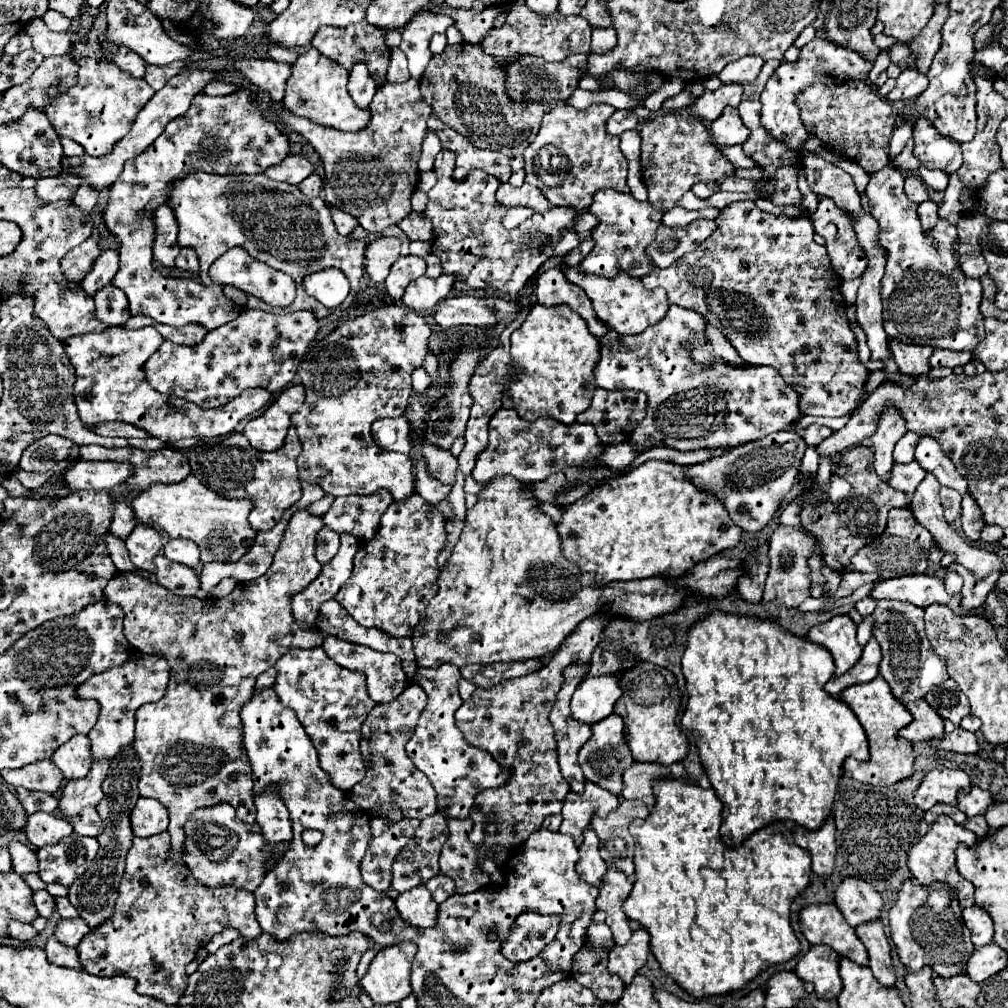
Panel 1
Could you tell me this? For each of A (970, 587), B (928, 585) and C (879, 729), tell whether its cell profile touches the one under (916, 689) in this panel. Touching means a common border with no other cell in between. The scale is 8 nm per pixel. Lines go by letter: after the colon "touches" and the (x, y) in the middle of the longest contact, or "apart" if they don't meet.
A: apart
B: touches (902, 601)
C: touches (890, 689)

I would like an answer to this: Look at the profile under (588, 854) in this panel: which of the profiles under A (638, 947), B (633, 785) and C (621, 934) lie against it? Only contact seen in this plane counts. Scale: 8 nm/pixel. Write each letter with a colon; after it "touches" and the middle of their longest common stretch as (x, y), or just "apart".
A: apart
B: apart
C: touches (602, 876)

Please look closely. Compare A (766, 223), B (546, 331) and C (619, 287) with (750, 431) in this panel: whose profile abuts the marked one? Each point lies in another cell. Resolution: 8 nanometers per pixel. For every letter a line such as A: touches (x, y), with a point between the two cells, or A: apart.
A: touches (783, 380)
B: touches (596, 362)
C: touches (641, 331)

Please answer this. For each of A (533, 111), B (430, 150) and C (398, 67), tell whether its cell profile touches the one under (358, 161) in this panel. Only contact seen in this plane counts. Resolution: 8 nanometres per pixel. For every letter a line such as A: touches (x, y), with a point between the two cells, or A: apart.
A: touches (424, 98)
B: touches (421, 151)
C: touches (399, 82)

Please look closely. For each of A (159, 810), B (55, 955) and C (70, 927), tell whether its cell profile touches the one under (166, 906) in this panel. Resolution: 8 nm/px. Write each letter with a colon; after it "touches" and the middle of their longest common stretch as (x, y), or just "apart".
A: touches (149, 835)
B: touches (78, 958)
C: touches (82, 938)

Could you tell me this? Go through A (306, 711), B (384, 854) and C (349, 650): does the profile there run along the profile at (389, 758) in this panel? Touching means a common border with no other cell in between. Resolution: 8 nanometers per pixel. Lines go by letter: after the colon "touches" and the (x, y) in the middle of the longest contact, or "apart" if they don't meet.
A: touches (360, 750)
B: touches (412, 818)
C: touches (394, 698)

